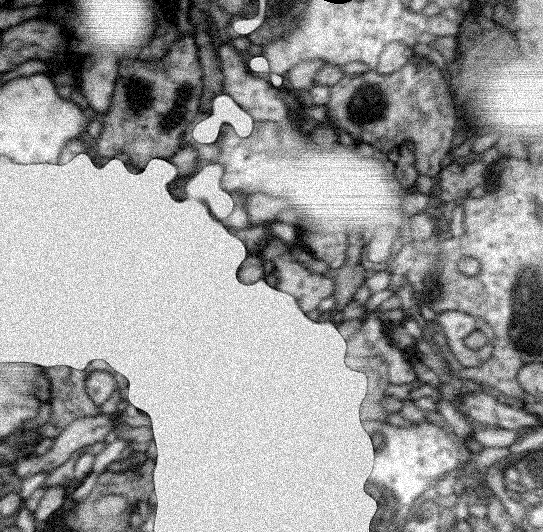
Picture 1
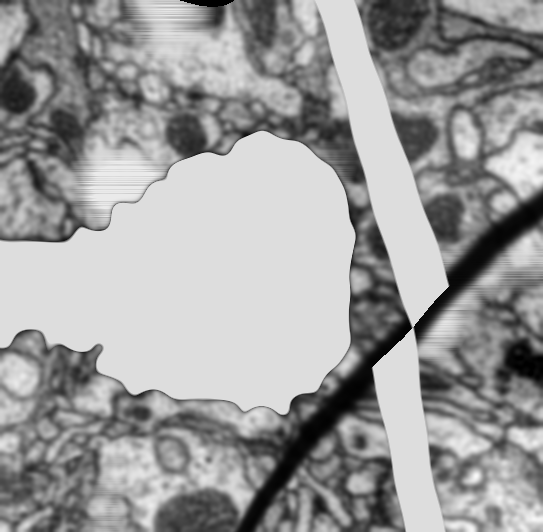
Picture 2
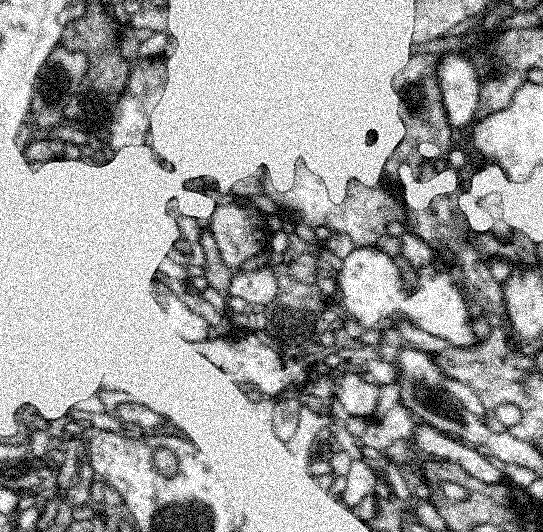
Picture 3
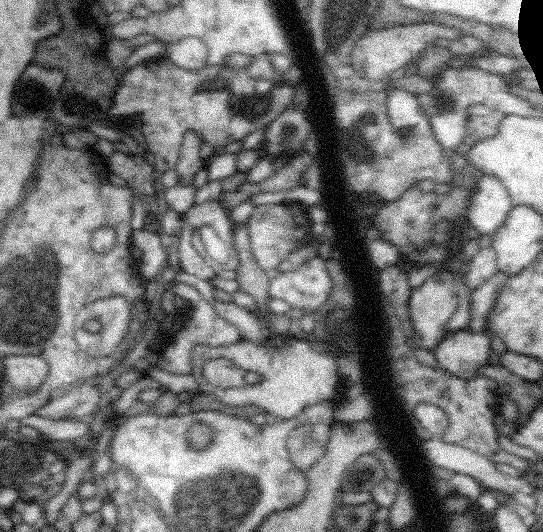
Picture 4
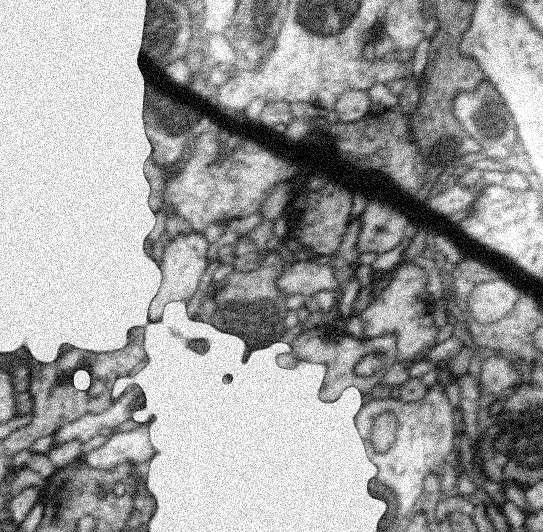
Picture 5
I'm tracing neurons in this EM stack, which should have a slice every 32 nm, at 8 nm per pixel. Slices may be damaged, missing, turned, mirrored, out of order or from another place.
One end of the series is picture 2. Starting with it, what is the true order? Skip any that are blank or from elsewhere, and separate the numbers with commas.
2, 5, 3, 4, 1

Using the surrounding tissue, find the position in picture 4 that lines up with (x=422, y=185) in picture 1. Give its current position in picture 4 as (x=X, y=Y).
(x=170, y=179)

